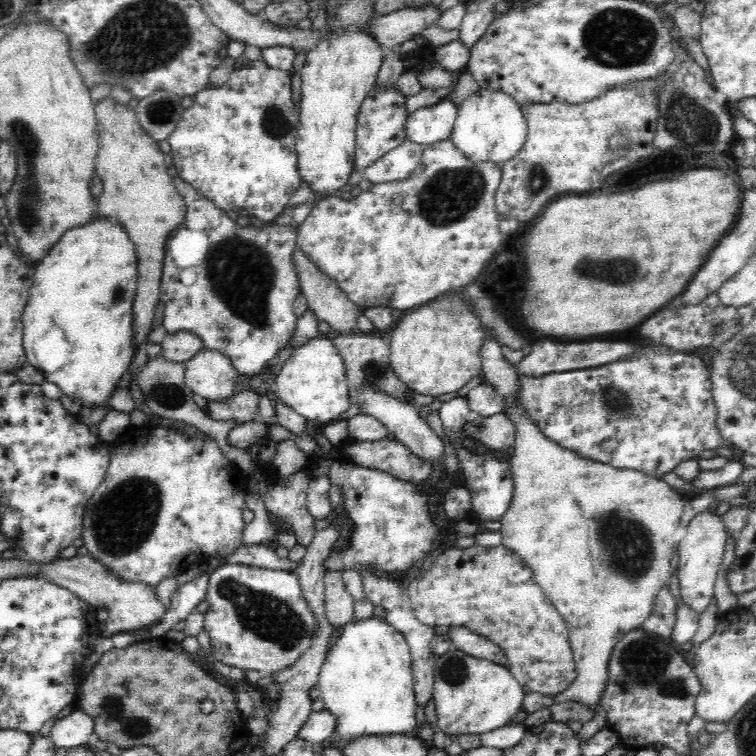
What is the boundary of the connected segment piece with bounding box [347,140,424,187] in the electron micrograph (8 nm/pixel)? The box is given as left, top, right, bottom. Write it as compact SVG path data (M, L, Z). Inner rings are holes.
M410 140L402 142L400 146L378 158L364 172L353 172L347 180L347 184L355 187L362 179L368 179L375 185L408 178L421 161L423 147Z

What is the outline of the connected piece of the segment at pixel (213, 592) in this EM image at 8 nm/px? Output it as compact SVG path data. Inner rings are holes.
M220 564L208 578L206 602L209 608L204 612L202 629L208 631L210 651L221 663L246 670L257 670L262 675L274 674L276 671L292 666L292 663L311 643L315 633L315 620L306 600L302 598L297 576L291 571L268 570L245 564Z

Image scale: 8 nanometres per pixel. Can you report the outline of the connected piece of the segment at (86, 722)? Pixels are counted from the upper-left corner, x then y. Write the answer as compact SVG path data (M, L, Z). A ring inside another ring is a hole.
M77 708L69 716L55 722L49 738L57 749L70 750L88 744L94 730L92 718Z

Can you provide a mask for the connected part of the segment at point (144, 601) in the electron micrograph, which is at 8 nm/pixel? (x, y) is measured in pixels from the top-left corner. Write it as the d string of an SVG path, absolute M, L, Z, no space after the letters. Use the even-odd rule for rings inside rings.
M75 555L68 559L58 559L50 565L45 565L40 570L40 574L57 583L58 586L66 587L72 594L78 595L78 598L89 602L94 608L103 607L109 612L107 625L101 626L102 637L112 637L118 632L132 633L138 628L158 624L167 611L158 600L155 587L143 582L122 579L120 575L115 575L113 571L90 555Z

